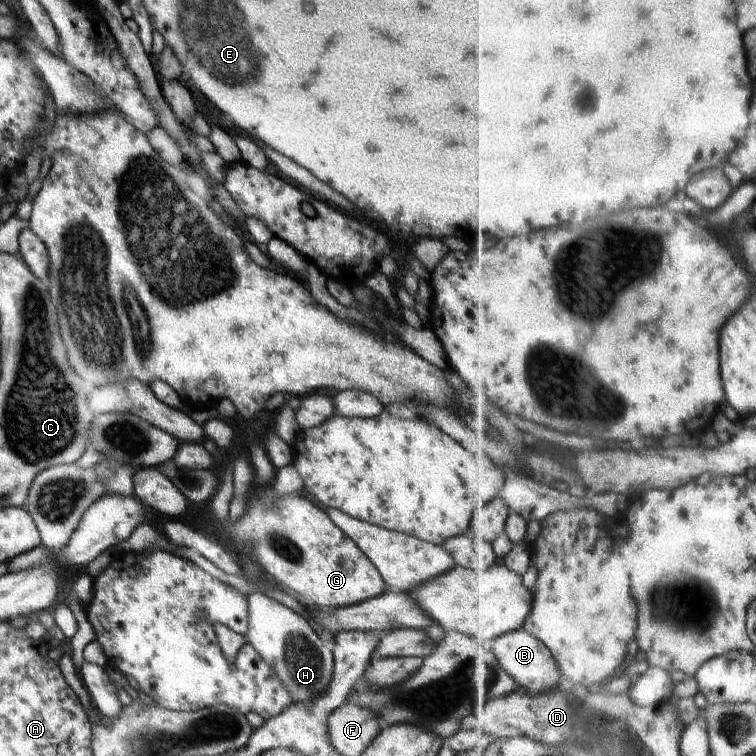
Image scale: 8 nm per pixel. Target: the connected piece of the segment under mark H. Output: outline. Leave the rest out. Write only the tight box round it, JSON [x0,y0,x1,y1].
[247,592,334,702]

